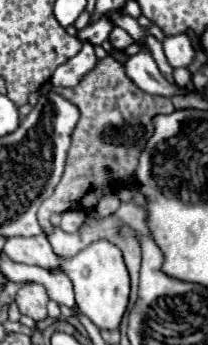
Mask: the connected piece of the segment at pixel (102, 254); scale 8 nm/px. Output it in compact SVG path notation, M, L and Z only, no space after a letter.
M107 239L93 241L73 259L57 259L55 267L61 267L73 283L75 301L79 309L99 327L99 329L117 329L129 301L129 275L125 275L125 263L121 249Z

